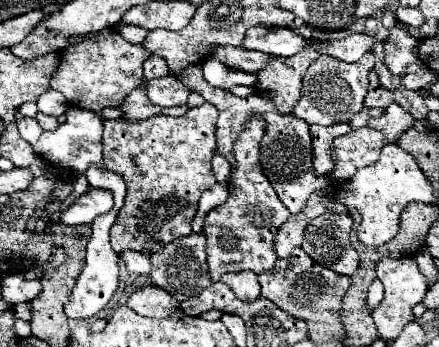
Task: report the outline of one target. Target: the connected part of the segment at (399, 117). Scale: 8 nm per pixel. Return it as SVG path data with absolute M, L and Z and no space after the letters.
M390 104L390 106L386 108L384 116L372 118L372 120L368 122L368 126L384 132L384 134L390 138L390 142L396 142L398 134L402 134L402 132L406 132L410 126L414 126L414 116L412 116L410 112L406 112L406 110L402 110L398 104Z

